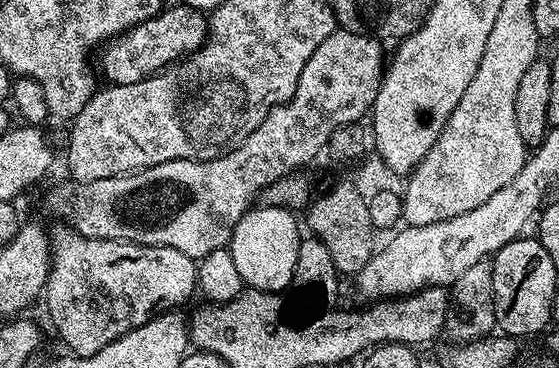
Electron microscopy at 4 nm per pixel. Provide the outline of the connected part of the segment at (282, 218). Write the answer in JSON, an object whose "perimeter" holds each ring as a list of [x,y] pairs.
{"perimeter":[[[261,204],[260,209],[256,208],[249,208],[248,212],[242,215],[242,219],[238,219],[232,239],[226,247],[231,251],[238,267],[238,275],[242,275],[249,290],[283,294],[284,288],[292,285],[294,263],[298,263],[302,232],[300,233],[300,225],[296,222],[297,214],[277,205]]]}

